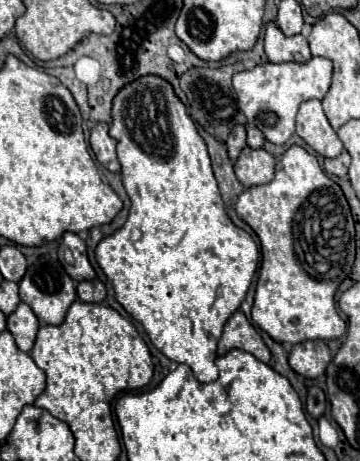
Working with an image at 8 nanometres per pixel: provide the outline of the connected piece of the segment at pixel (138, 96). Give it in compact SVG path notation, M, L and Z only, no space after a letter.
M147 75L147 79L137 79L135 83L129 83L127 87L123 87L123 91L119 91L119 95L115 97L115 103L113 103L113 121L111 121L111 137L115 137L119 143L117 143L117 155L119 155L119 163L121 163L121 177L123 177L123 185L125 185L125 191L131 199L131 211L129 211L129 217L125 221L125 225L115 231L113 235L105 237L97 249L95 249L95 257L97 257L97 263L99 267L103 269L103 273L107 275L107 279L113 283L113 289L115 289L115 297L117 301L121 303L121 307L135 319L143 325L143 329L147 331L151 343L165 355L169 357L171 361L177 361L177 363L185 363L193 369L195 377L199 379L199 383L213 383L217 379L217 365L215 365L215 359L217 359L217 341L223 333L223 327L227 323L227 319L241 307L241 303L245 301L245 295L249 291L249 285L253 281L254 275L258 270L260 262L260 249L257 243L251 239L249 233L245 233L243 229L235 227L233 221L229 219L229 215L225 213L225 205L223 205L223 199L219 195L219 187L217 187L217 181L213 177L213 171L211 171L211 159L207 155L207 147L205 147L205 141L203 137L197 133L197 127L193 123L193 119L187 115L187 109L185 105L175 97L173 93L173 87L165 81L165 79L155 79L153 75Z

